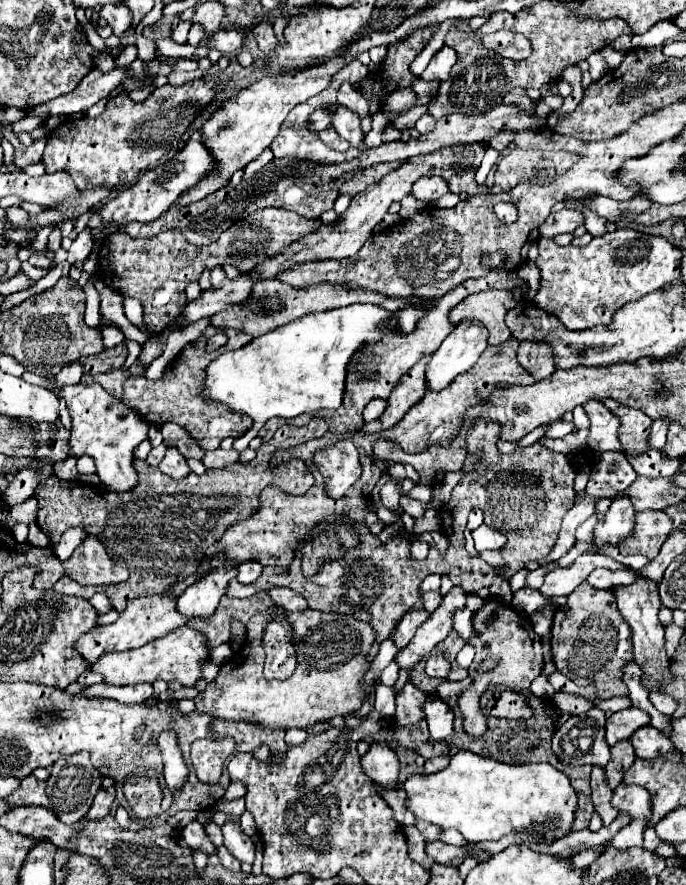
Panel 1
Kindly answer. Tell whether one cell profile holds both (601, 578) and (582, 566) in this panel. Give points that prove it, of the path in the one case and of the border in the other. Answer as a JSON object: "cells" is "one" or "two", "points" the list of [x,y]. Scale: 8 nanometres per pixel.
{"cells":"two","points":[[586,580],[588,578],[588,575],[592,571],[595,571],[599,568],[611,569],[612,571],[622,570],[625,568]]}

